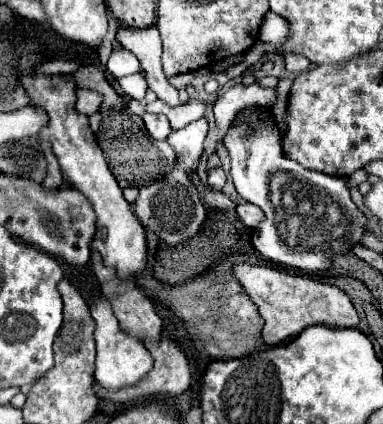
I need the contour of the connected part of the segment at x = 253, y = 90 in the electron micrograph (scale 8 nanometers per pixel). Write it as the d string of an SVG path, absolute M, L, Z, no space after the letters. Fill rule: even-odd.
M236 84L236 86L228 88L222 96L218 96L218 100L214 104L214 116L216 116L216 126L220 130L220 138L226 136L236 112L248 104L276 106L278 92L276 92L276 88L264 88L260 84L250 84L250 86Z

